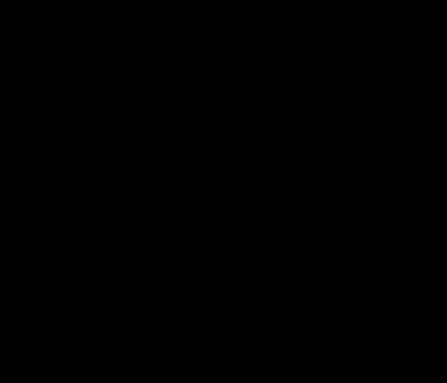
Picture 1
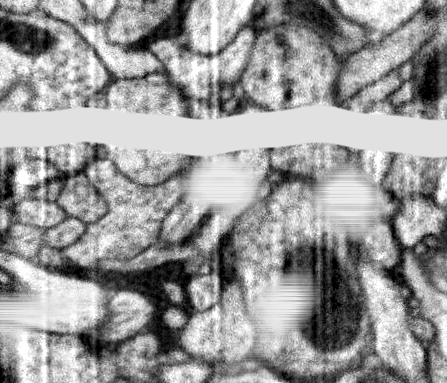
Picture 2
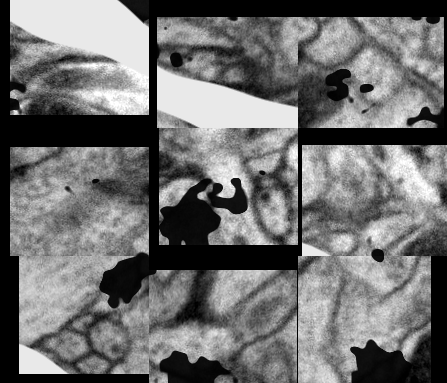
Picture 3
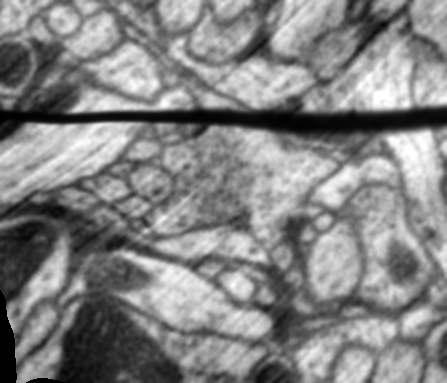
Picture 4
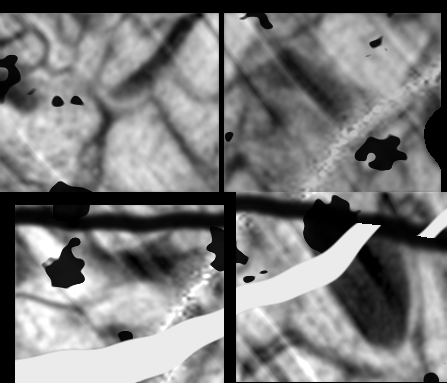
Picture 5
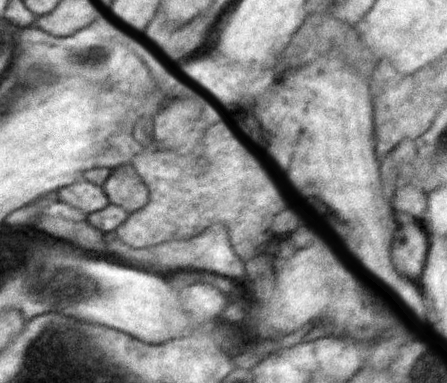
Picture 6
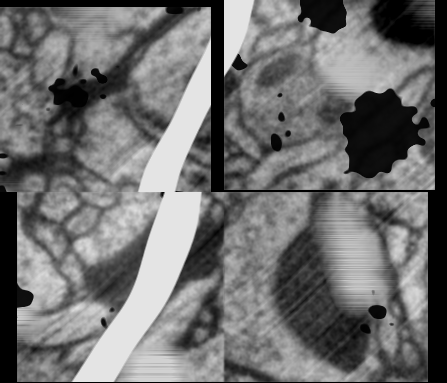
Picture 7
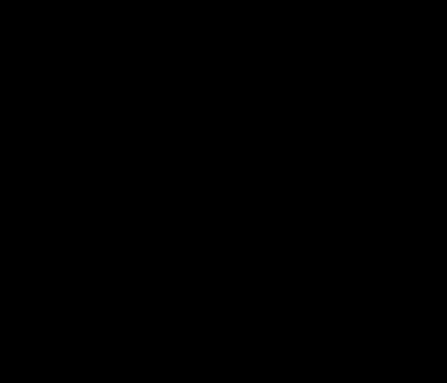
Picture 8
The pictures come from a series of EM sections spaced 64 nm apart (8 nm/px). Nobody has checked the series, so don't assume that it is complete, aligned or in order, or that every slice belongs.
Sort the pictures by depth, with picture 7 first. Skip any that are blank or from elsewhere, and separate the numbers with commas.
7, 5, 2, 6, 4, 3

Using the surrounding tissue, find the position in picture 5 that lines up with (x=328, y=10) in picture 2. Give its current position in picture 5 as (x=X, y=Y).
(x=324, y=74)

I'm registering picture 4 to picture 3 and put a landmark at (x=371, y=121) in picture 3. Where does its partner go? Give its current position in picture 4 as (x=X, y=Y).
(x=136, y=104)

